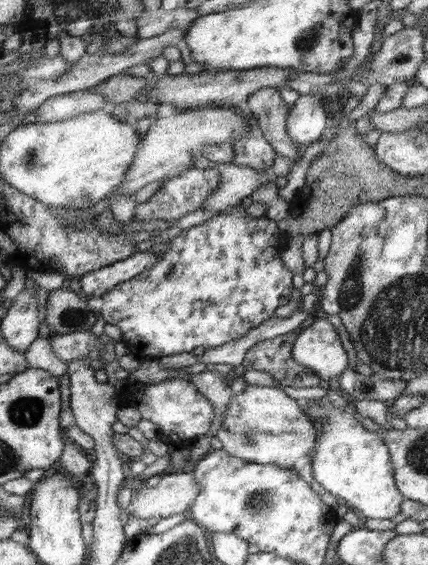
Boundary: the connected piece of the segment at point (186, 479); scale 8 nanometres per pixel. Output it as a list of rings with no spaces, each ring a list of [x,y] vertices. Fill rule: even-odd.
[[[193,472],[166,474],[155,487],[137,491],[131,505],[122,510],[122,518],[125,523],[133,514],[143,523],[149,517],[171,517],[179,513],[188,515],[200,491]]]

